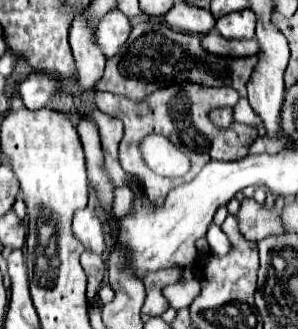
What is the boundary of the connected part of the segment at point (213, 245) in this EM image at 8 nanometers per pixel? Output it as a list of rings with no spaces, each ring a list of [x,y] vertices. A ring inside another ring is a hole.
[[[217,226],[217,232],[213,236],[207,236],[207,238],[209,238],[209,248],[211,248],[213,254],[219,254],[221,256],[221,254],[227,254],[229,252],[229,240],[223,234],[221,226]]]

